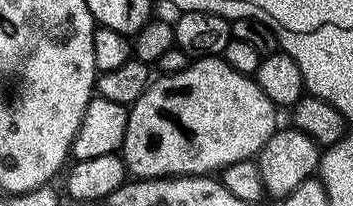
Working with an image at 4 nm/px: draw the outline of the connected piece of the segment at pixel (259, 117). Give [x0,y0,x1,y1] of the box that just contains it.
[120,56,276,179]

